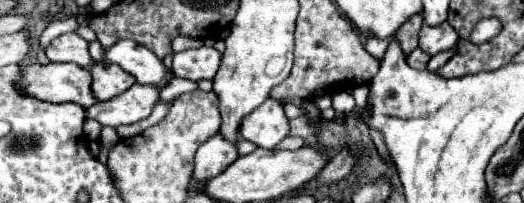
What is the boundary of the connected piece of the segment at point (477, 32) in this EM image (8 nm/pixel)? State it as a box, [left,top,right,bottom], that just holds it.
[468,17,502,45]

